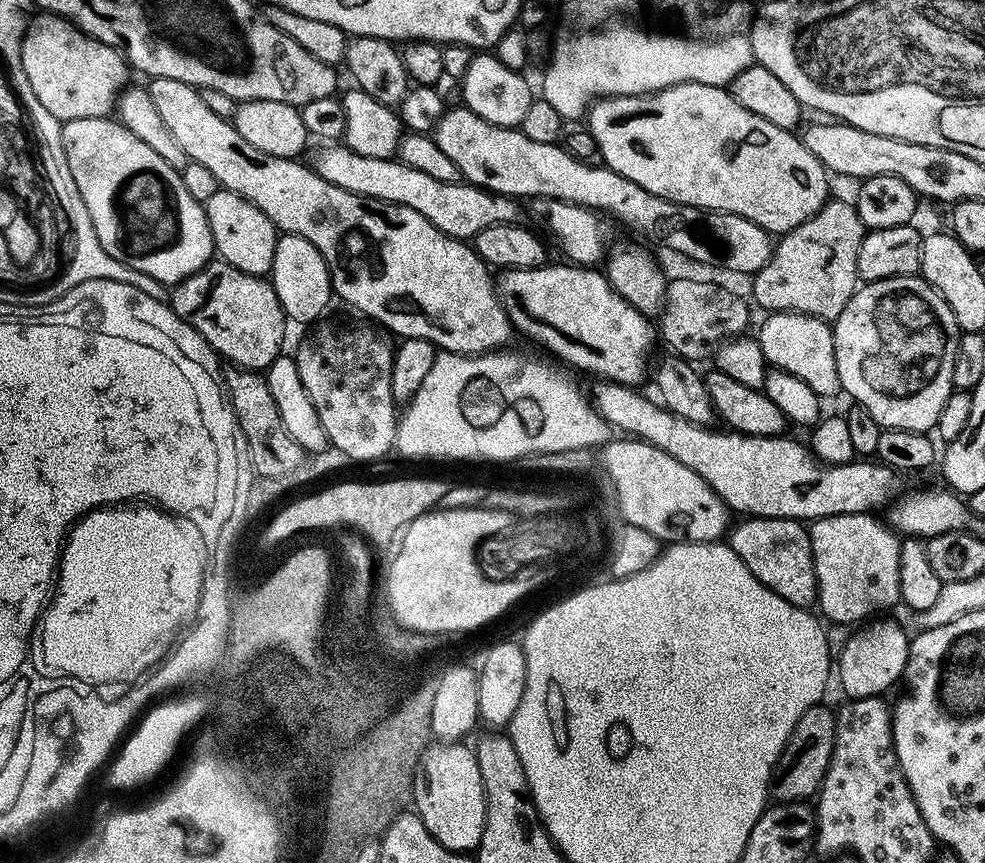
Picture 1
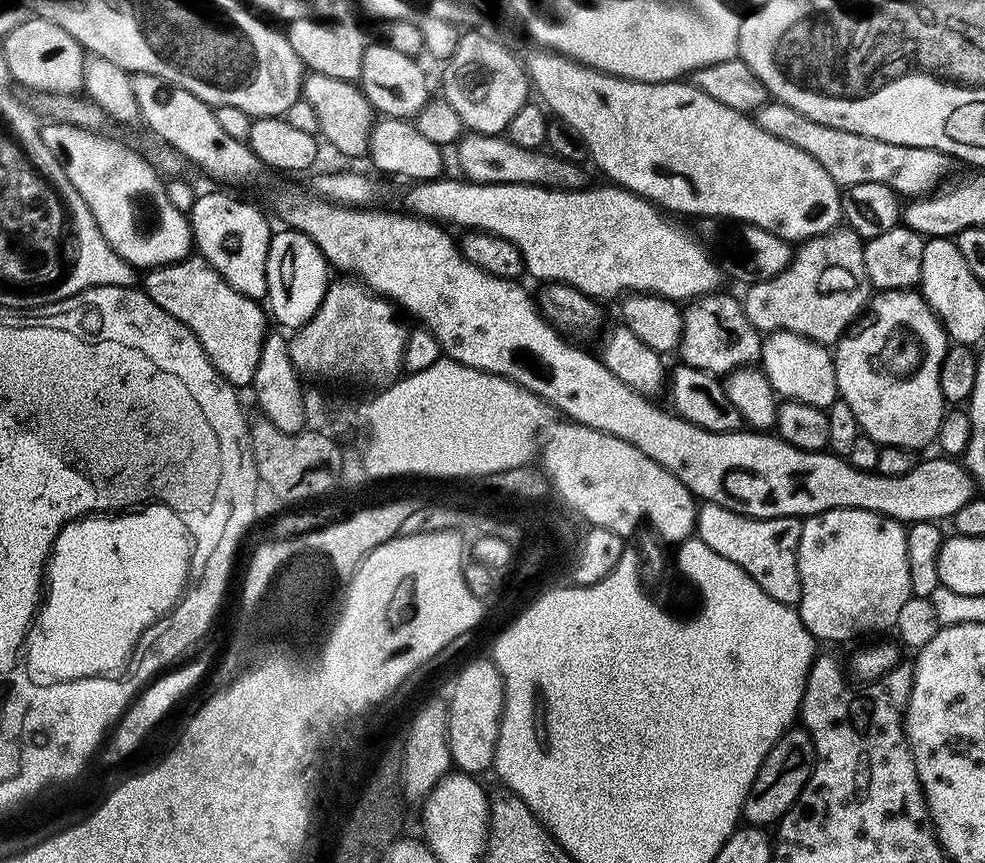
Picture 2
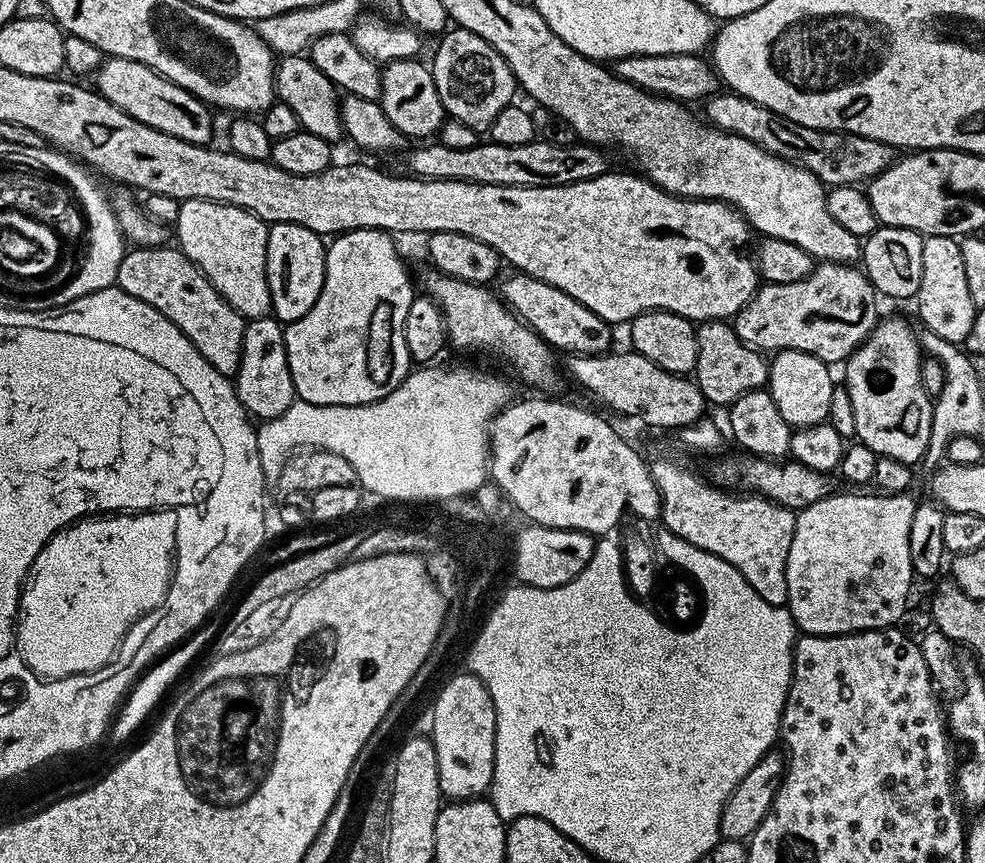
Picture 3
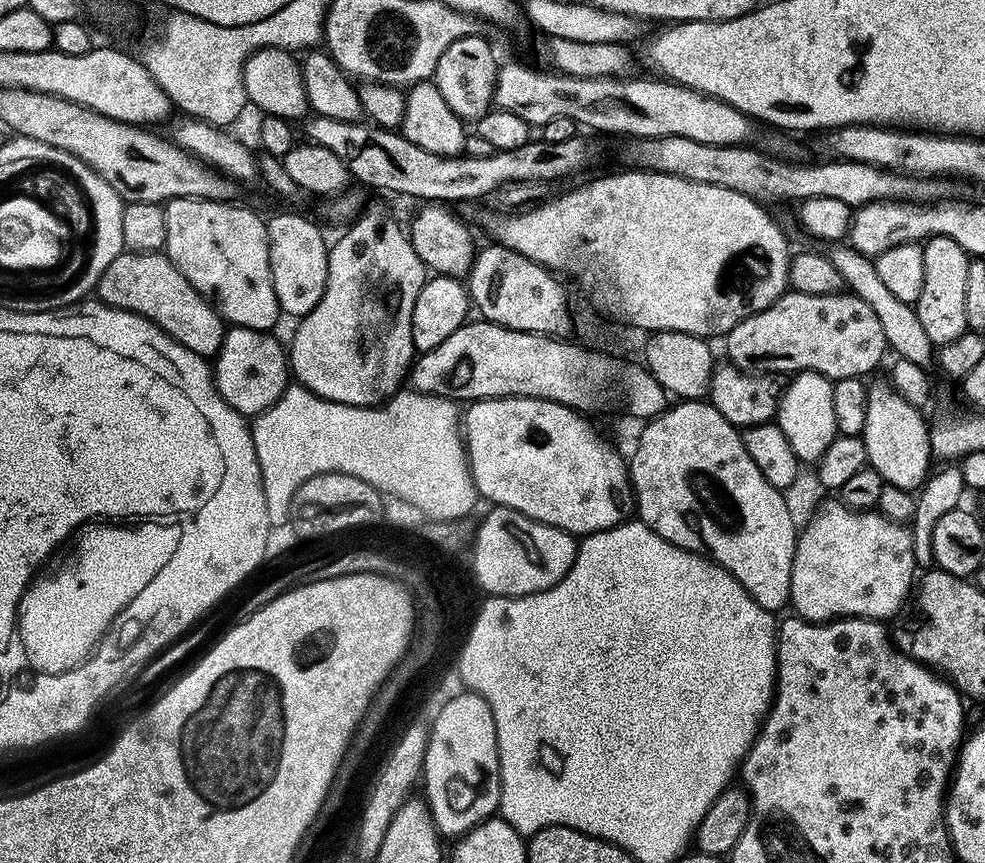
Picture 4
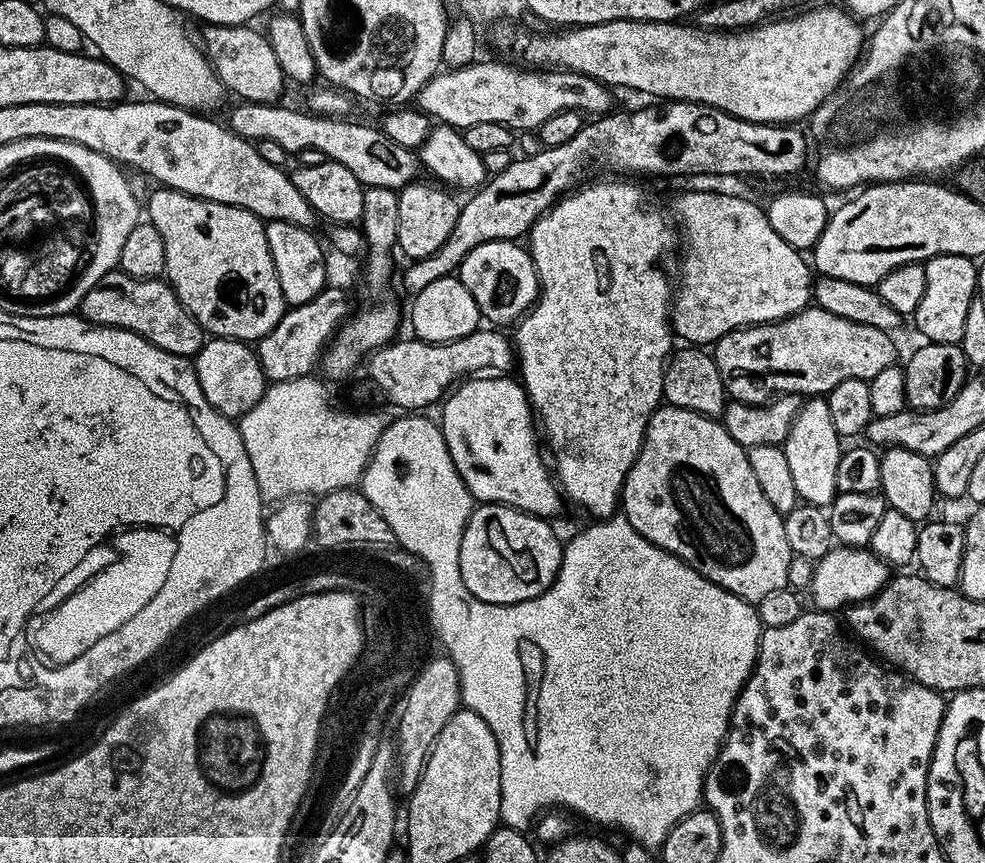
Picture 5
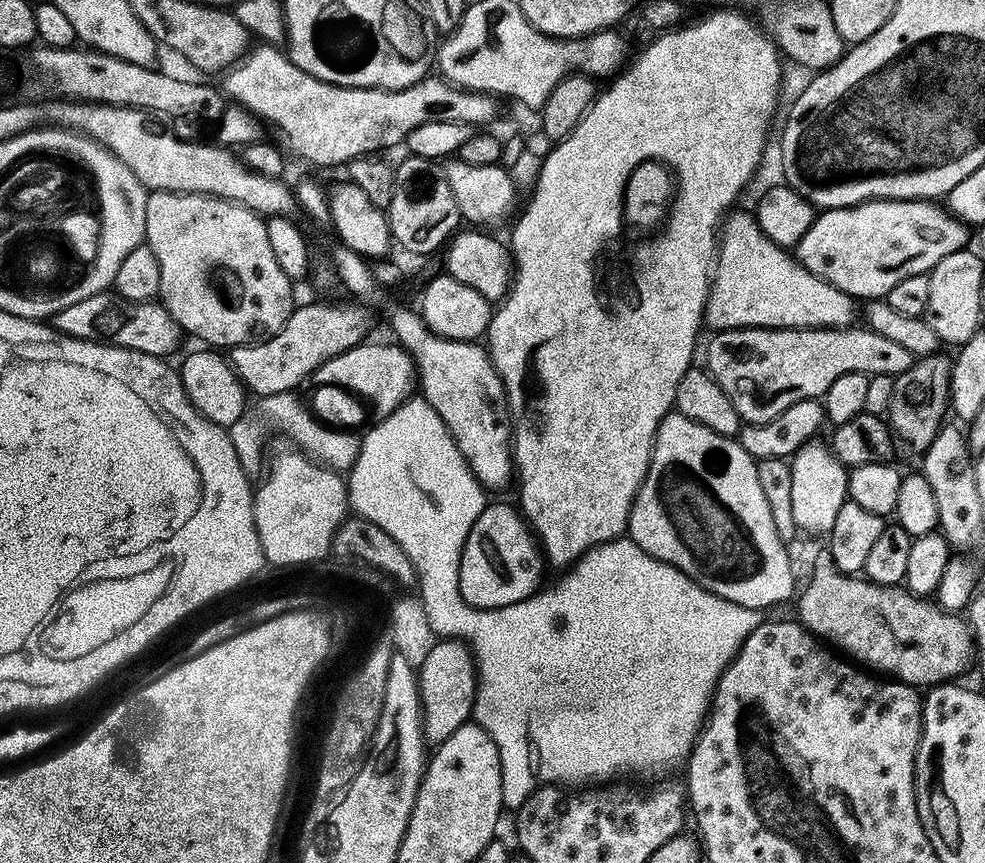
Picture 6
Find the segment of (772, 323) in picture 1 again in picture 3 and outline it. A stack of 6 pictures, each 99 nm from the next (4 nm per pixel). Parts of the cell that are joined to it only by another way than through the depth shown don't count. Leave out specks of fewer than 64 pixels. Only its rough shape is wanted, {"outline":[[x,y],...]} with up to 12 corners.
{"outline":[[771,357],[766,390],[793,429],[827,421],[833,369]]}

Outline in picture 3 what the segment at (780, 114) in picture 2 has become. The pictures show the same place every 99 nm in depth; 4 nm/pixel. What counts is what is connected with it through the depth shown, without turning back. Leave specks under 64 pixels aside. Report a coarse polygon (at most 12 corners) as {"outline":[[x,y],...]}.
{"outline":[[731,90],[708,97],[713,128],[860,186],[894,163],[890,144],[790,122]]}

